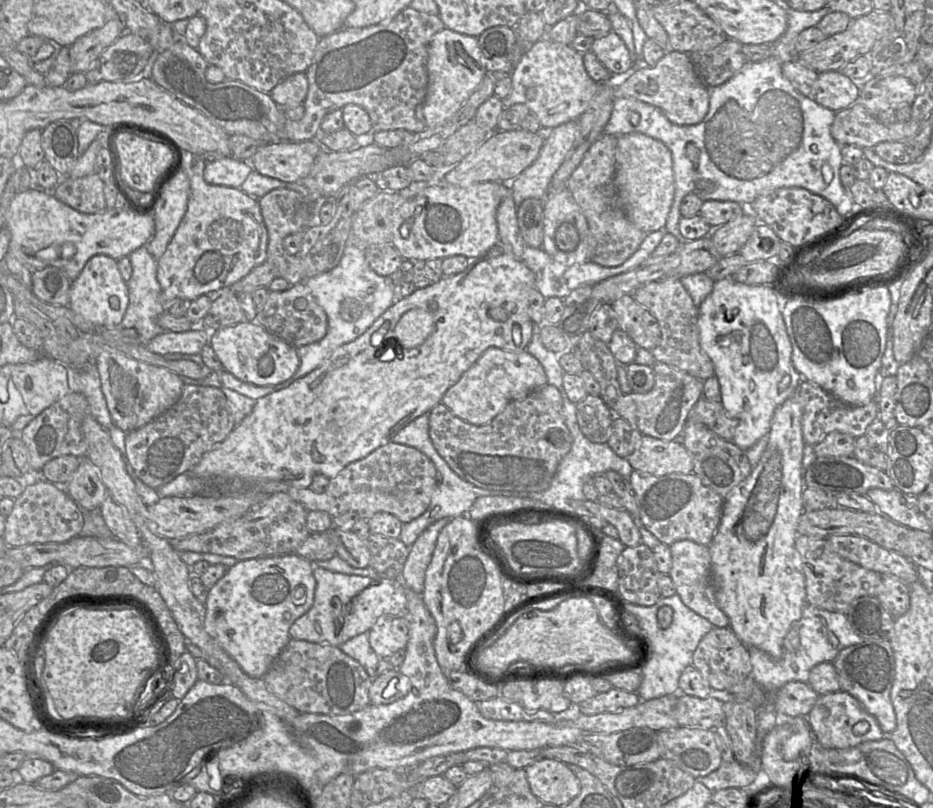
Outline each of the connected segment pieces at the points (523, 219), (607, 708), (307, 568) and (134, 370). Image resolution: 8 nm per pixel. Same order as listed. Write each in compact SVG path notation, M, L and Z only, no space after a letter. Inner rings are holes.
M528 198L517 206L517 219L522 238L527 246L542 247L544 201Z
M613 687L608 692L597 693L590 700L578 705L578 710L584 715L596 715L605 712L616 712L634 707L641 699L636 692L627 692Z
M295 553L239 561L209 589L205 603L205 629L246 674L263 678L291 639L291 625L313 605L315 588L313 563Z
M118 350L102 352L96 358L95 363L112 422L126 433L159 417L181 396L184 383L180 375L164 367L136 360Z

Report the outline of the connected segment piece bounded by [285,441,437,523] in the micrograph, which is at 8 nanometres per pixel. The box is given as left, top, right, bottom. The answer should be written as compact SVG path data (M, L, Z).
M389 441L365 458L348 464L333 478L329 478L329 485L324 492L316 493L310 487L289 487L285 493L307 511L323 511L332 518L354 511L360 519L368 520L375 513L386 512L396 516L402 523L408 523L421 516L428 508L437 487L436 474L434 463L425 454L412 446Z

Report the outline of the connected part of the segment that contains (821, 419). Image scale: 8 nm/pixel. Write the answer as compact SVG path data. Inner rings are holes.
M808 380L801 382L797 391L802 410L802 434L805 444L814 446L831 432L846 433L858 438L866 432L872 422L878 419L876 399L863 406L851 406Z

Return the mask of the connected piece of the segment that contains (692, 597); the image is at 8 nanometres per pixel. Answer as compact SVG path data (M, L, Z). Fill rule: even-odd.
M680 540L670 545L671 577L682 602L698 615L706 618L714 627L730 627L729 617L719 607L712 580L710 548L691 540Z

